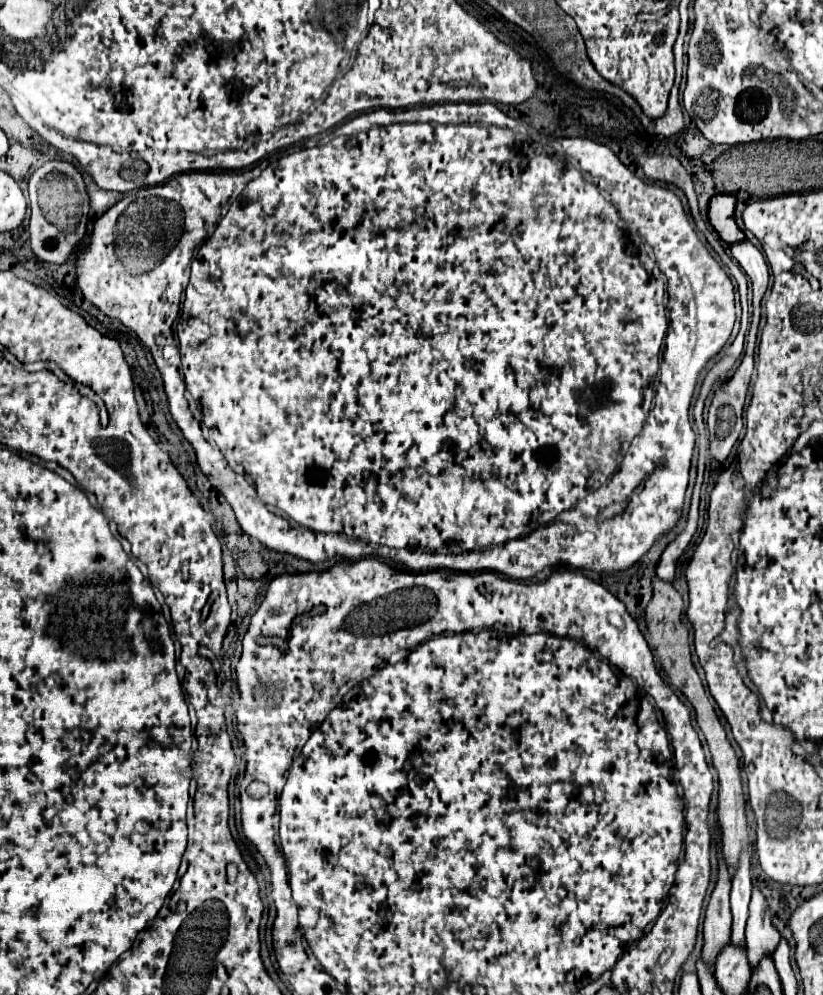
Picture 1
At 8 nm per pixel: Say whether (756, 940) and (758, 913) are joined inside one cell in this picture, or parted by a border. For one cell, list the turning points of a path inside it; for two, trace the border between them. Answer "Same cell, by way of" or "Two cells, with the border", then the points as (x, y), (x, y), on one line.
Same cell, by way of (755, 927)

